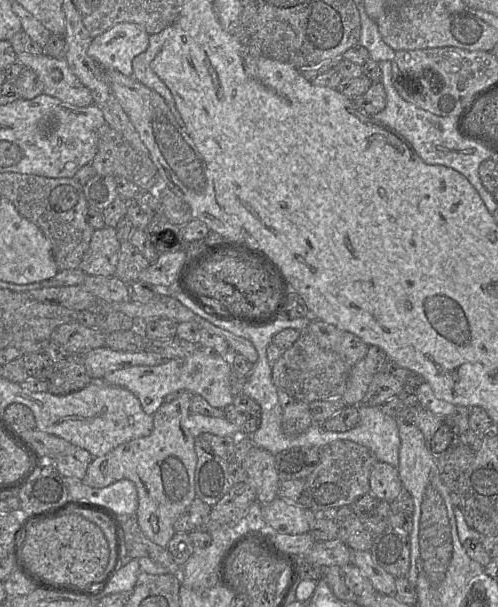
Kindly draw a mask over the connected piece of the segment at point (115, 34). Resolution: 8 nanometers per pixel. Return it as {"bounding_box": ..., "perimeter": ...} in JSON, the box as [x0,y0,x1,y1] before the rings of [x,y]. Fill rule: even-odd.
{"bounding_box":[88,22,149,76],"perimeter":[[[122,22],[92,38],[88,55],[103,69],[113,69],[132,76],[132,61],[146,51],[149,34],[141,25]]]}

